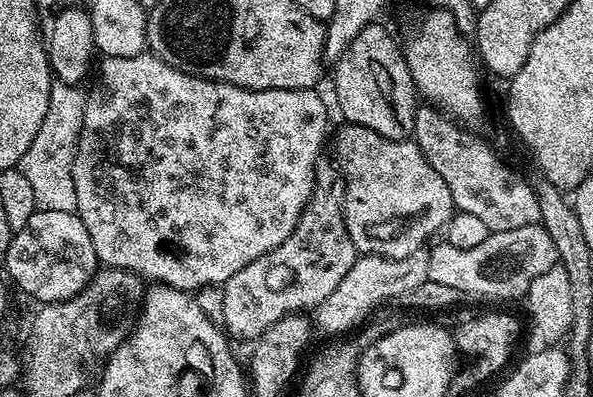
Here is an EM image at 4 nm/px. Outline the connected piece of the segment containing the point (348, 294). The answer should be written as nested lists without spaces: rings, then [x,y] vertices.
[[[422,252],[407,258],[385,258],[379,254],[361,255],[352,264],[352,268],[348,268],[336,292],[332,292],[332,296],[328,296],[328,300],[321,302],[313,311],[312,318],[317,329],[319,326],[324,333],[334,334],[330,336],[349,335],[355,328],[361,327],[379,306],[397,299],[399,294],[408,292],[408,288],[417,288],[427,282],[430,273],[426,260],[427,255]]]

